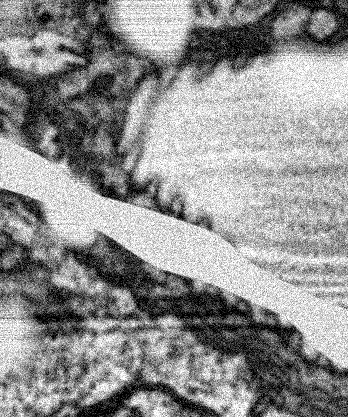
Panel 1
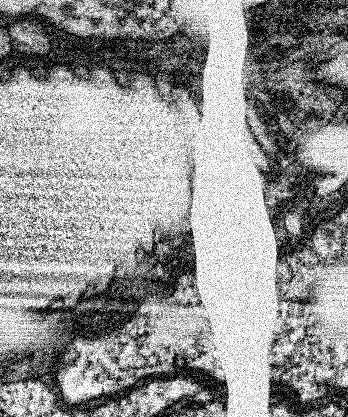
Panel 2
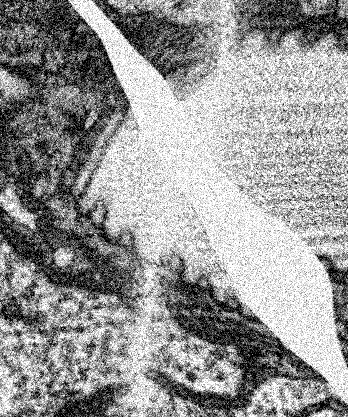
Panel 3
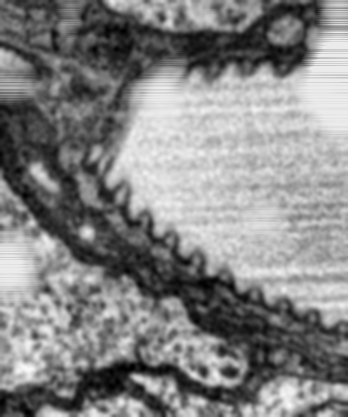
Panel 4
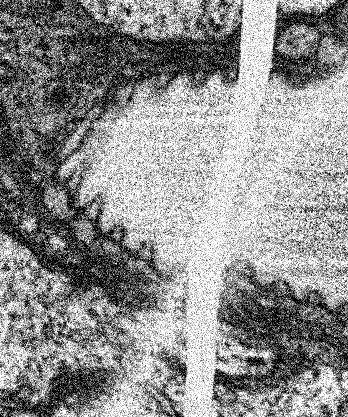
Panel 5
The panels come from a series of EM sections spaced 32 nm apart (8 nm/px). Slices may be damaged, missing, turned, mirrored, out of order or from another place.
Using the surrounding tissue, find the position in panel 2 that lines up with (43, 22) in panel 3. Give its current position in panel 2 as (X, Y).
(327, 5)

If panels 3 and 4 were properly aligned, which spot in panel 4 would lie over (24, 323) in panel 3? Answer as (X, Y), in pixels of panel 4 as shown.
(50, 295)

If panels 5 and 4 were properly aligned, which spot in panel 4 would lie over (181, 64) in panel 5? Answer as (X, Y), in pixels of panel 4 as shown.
(200, 55)

